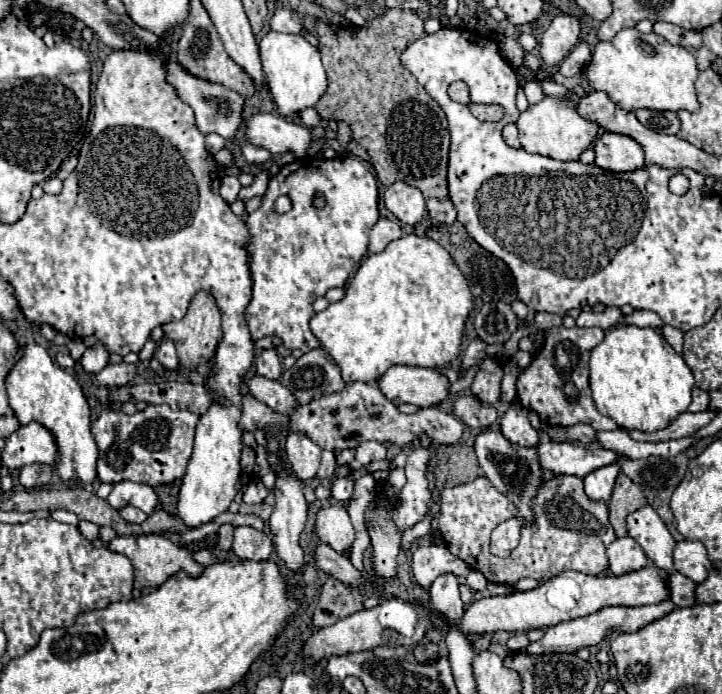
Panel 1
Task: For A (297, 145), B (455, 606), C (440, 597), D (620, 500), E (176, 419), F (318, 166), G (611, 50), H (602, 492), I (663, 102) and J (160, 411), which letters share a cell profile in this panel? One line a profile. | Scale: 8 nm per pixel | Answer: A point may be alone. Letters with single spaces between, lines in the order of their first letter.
A
B C
D
E J
F
G I
H

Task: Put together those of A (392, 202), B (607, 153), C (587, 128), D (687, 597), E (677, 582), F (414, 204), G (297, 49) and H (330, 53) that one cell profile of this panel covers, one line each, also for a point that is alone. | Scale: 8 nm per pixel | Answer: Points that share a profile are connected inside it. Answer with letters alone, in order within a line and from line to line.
A F
B
C
D E
G
H

